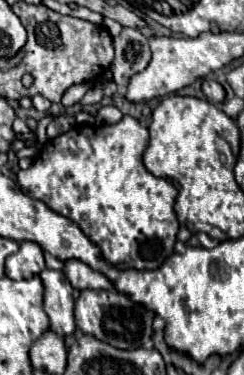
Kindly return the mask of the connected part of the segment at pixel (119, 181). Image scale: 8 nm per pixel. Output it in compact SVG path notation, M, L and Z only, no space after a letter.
M124 116L118 124L112 126L74 126L72 130L44 144L32 166L18 172L18 184L30 198L46 202L46 206L50 206L54 212L76 222L84 234L100 246L104 258L114 266L154 270L174 252L180 226L174 212L174 198L178 190L170 180L158 178L144 168L142 154L146 146L148 130L132 116Z

